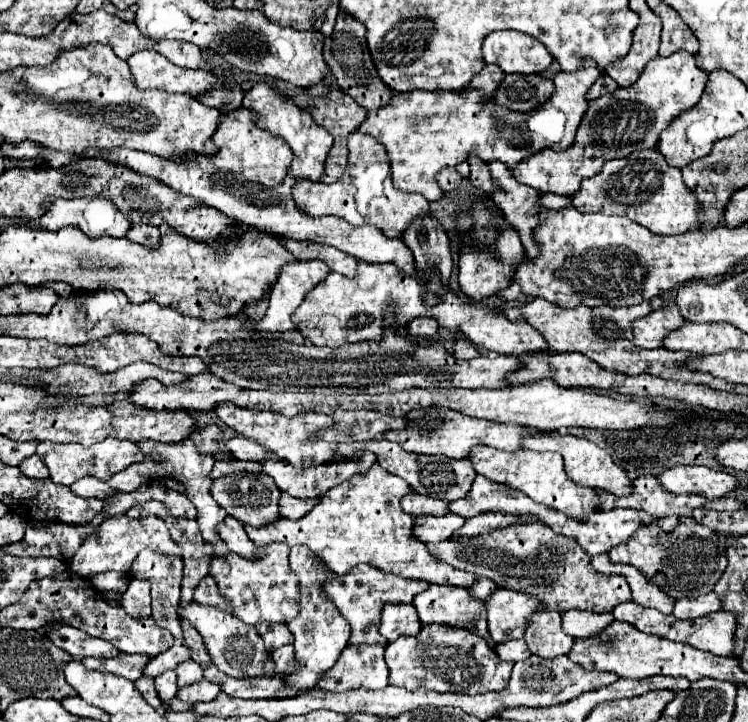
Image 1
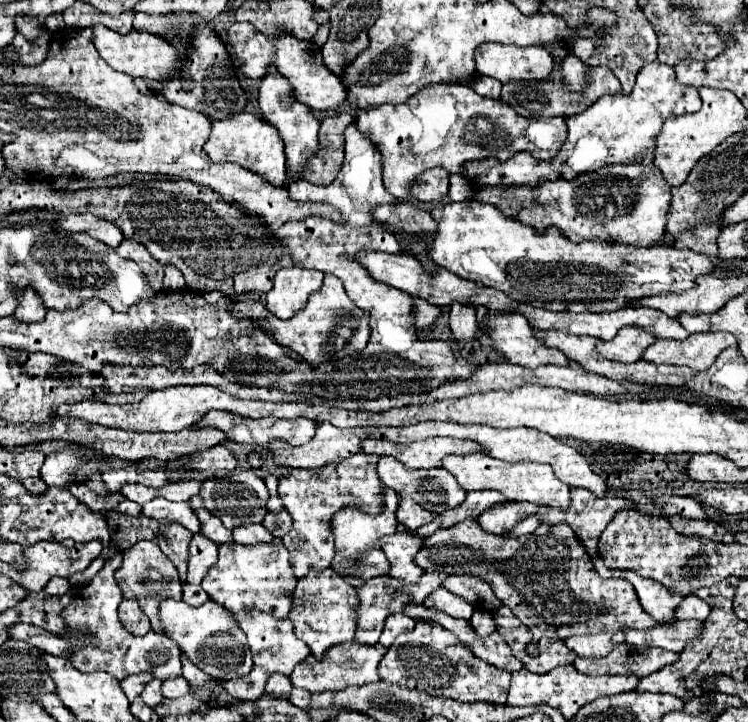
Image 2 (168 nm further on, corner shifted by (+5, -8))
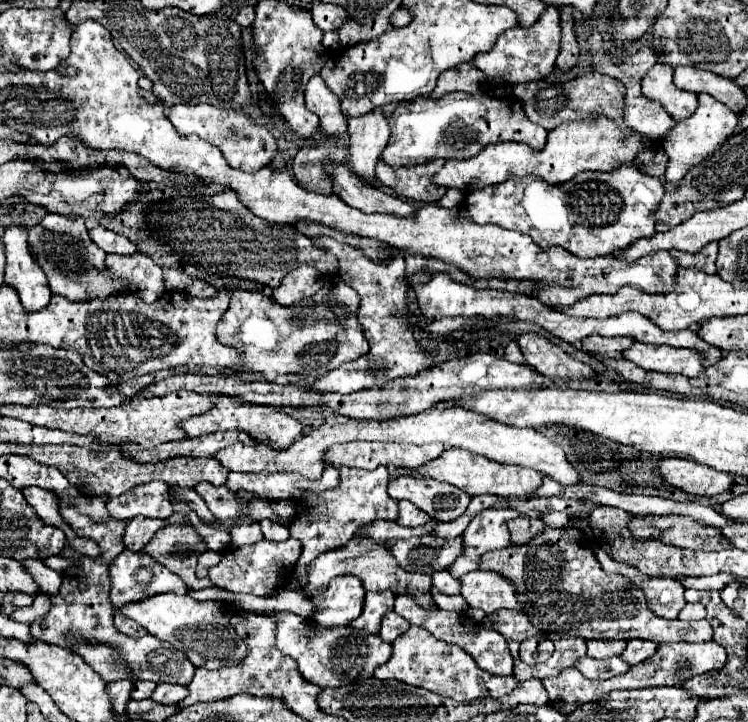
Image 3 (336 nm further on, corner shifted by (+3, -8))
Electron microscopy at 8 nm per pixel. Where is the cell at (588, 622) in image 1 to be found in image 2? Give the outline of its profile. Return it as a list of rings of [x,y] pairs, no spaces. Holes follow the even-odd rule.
[[[615,631],[615,633],[591,633],[591,635],[577,635],[577,637],[569,637],[567,647],[571,647],[579,657],[605,657],[615,645],[625,643],[625,633],[623,631]]]

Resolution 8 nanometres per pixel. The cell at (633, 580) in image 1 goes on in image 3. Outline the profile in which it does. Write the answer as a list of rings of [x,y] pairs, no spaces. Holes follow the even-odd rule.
[[[601,547],[595,549],[595,557],[607,573],[621,573],[631,583],[635,583],[639,589],[643,589],[643,593],[647,595],[647,605],[655,615],[659,615],[663,619],[675,619],[679,615],[679,611],[683,609],[685,587],[679,585],[679,581],[667,579],[667,577],[643,575],[639,569],[635,569],[631,565],[609,559],[609,555]]]

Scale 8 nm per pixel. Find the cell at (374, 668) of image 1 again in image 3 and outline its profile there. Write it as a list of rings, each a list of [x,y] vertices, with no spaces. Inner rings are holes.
[[[269,613],[277,621],[277,647],[293,657],[305,681],[325,687],[341,687],[355,681],[371,679],[373,671],[391,657],[391,643],[381,641],[379,635],[369,635],[353,627],[321,629],[313,621],[305,621],[293,613]]]

